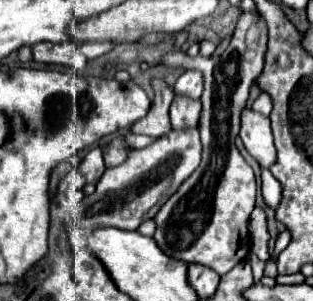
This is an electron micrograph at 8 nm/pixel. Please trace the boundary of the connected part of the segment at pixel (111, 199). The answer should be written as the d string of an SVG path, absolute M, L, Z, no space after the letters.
M171 130L163 138L155 140L151 146L143 150L133 150L131 160L123 162L117 168L107 168L101 176L101 184L97 182L97 190L91 196L85 196L81 206L77 208L71 220L79 220L83 228L125 228L137 230L141 222L153 218L163 202L181 186L181 182L191 176L191 172L201 162L201 140L199 130L185 130L183 134L175 134Z

